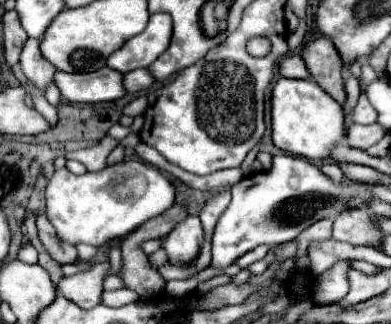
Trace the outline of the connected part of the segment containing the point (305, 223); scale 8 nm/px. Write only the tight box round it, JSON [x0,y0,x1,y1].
[212,152,374,268]

